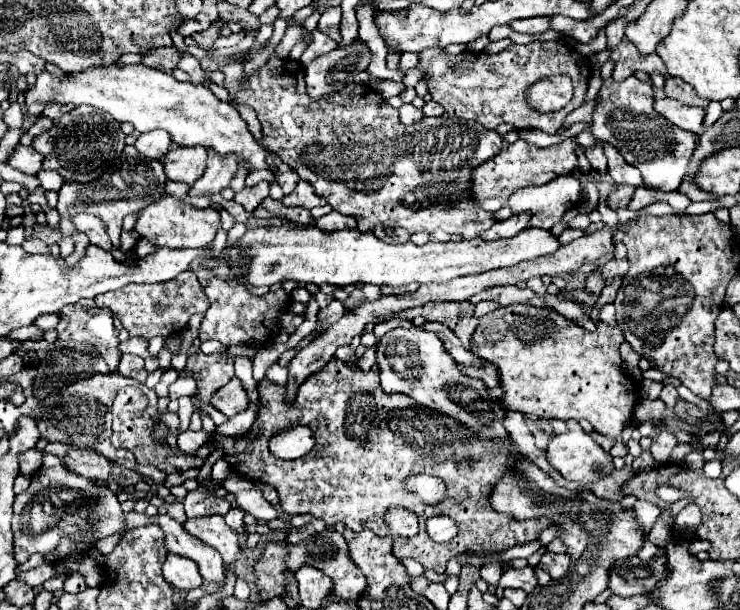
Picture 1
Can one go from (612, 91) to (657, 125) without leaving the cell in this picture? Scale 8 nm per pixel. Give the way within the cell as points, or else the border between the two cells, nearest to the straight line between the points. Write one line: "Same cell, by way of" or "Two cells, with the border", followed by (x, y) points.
Same cell, by way of (646, 124)

